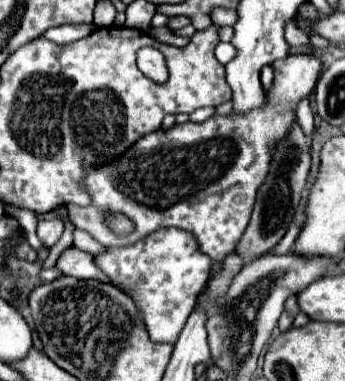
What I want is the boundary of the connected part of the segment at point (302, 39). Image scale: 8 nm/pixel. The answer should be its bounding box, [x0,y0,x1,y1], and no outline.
[284,19,310,49]

